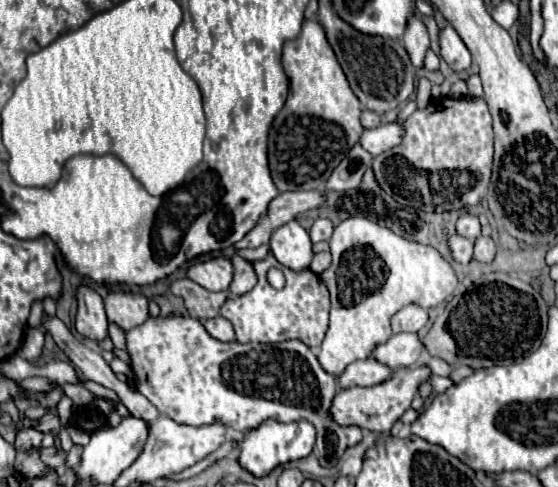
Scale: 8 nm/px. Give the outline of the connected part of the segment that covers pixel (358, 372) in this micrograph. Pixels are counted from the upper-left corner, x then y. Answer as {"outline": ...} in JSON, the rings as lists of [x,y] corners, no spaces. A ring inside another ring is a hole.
{"outline":[[[364,359],[364,361],[350,363],[344,369],[344,375],[338,377],[338,385],[340,385],[340,389],[348,389],[354,385],[372,387],[372,385],[386,381],[390,375],[392,375],[390,367],[378,363],[376,359]]]}

